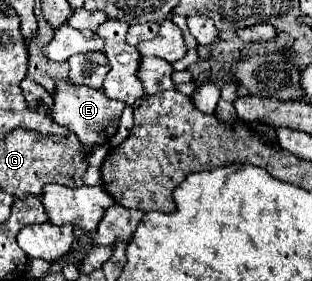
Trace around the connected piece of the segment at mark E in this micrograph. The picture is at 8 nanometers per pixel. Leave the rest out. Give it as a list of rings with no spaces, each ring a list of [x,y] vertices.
[[[56,82],[56,90],[52,92],[54,106],[50,110],[50,116],[54,122],[68,126],[84,144],[106,144],[118,130],[118,120],[124,110],[124,102],[106,98],[102,90],[94,90],[88,86],[78,86],[68,82]]]

